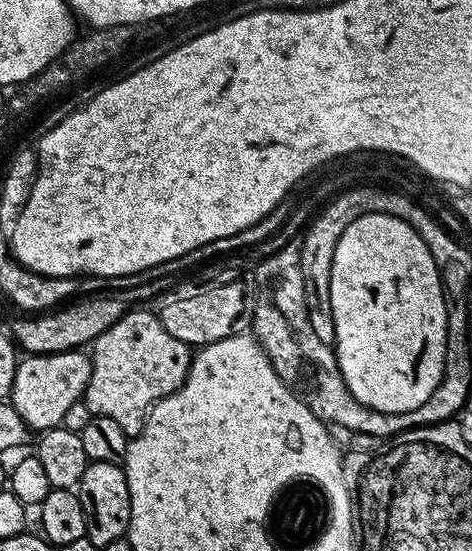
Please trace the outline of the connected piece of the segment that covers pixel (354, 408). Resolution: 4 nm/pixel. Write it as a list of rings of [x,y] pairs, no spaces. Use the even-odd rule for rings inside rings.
[[[316,341],[316,349],[305,348],[303,350],[300,362],[296,368],[296,379],[294,382],[294,392],[300,400],[310,407],[310,411],[319,421],[326,425],[338,424],[351,430],[357,428],[356,421],[352,416],[357,413],[358,416],[364,417],[364,426],[361,427],[360,433],[364,437],[384,437],[391,439],[397,437],[400,433],[408,433],[412,429],[422,429],[426,425],[443,425],[446,417],[440,414],[440,400],[442,399],[439,392],[430,395],[422,407],[414,411],[405,413],[383,413],[367,409],[362,403],[352,401],[350,391],[342,379],[342,371],[336,362],[336,350],[332,345],[327,345],[321,341]]]

